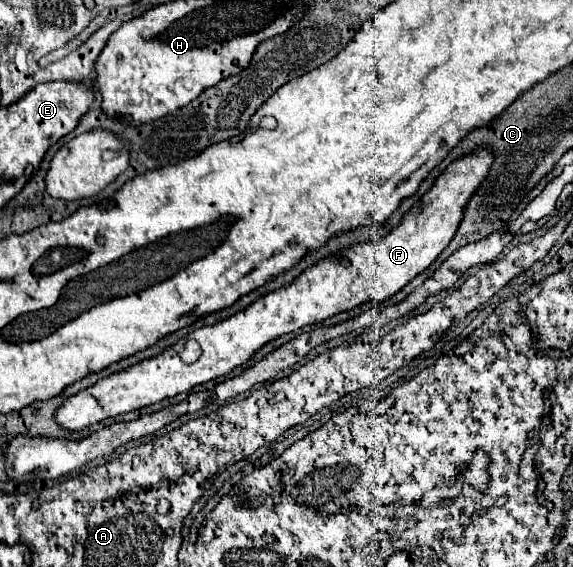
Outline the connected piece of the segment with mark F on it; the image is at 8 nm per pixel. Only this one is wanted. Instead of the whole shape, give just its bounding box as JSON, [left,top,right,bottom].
[55,148,493,430]

